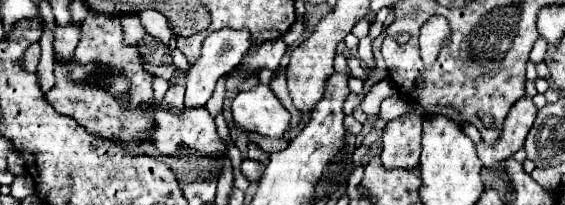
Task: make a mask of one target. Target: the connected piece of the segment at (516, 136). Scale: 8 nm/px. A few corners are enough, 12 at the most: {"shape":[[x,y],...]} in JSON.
{"shape":[[522,97],[492,145],[478,145],[488,169],[522,149],[538,109]]}

